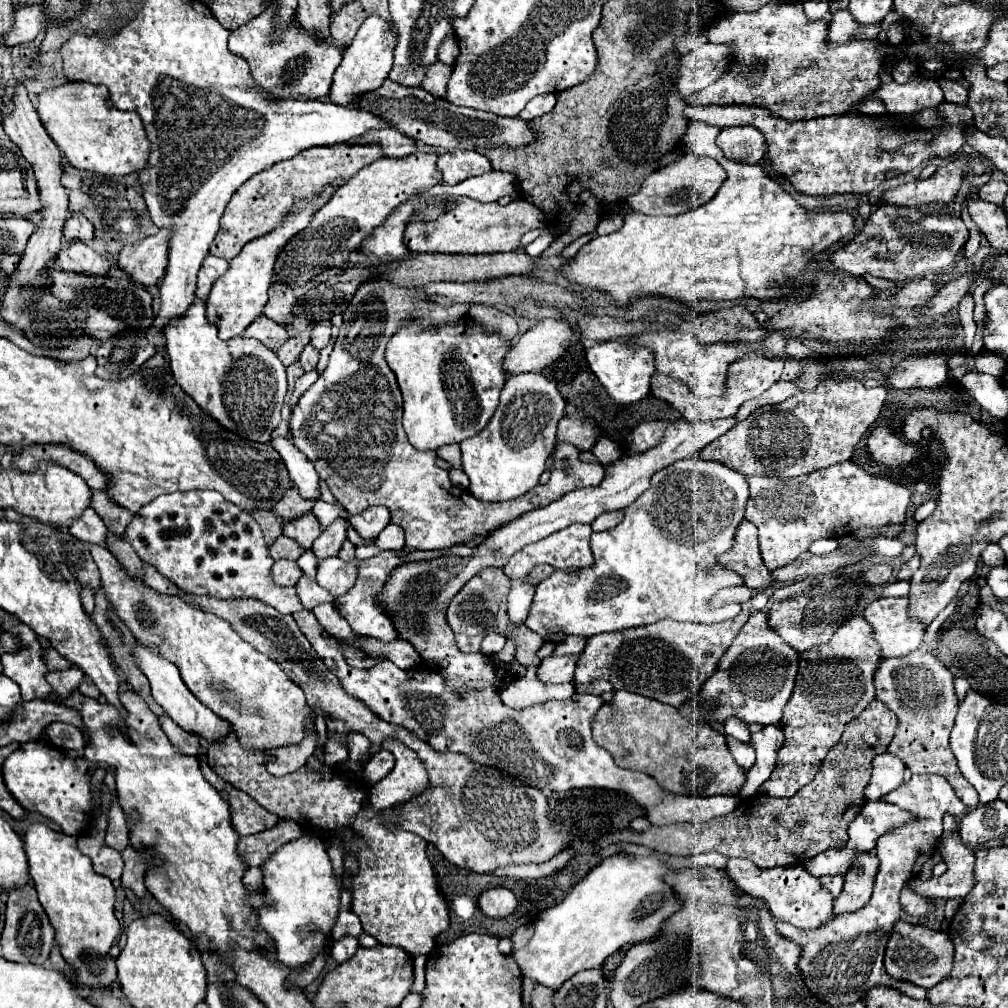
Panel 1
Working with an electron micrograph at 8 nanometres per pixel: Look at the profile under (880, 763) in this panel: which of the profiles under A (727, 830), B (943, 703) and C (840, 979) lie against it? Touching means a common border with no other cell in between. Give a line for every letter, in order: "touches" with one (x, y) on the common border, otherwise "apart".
A: touches (870, 774)
B: touches (898, 758)
C: touches (890, 791)

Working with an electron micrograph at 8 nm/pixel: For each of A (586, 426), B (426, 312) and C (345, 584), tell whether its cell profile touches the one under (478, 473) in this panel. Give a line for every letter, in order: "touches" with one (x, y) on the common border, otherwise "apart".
A: touches (556, 431)
B: touches (503, 500)
C: apart

